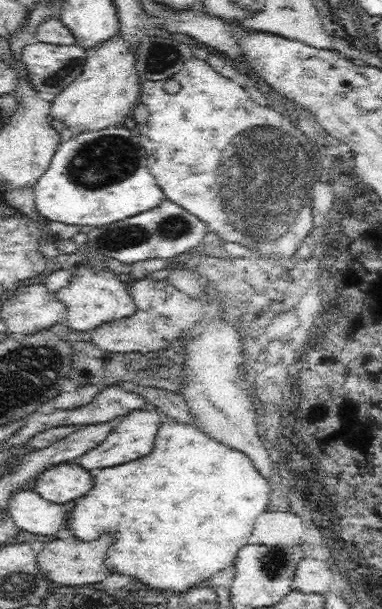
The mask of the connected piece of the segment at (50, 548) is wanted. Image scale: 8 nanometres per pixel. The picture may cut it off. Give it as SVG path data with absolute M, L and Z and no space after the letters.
M106 532L98 540L90 540L90 542L79 540L76 536L70 536L65 540L56 538L52 542L37 546L38 568L42 571L42 575L57 585L98 586L110 574L110 570L104 563L110 544L112 544L110 532Z

